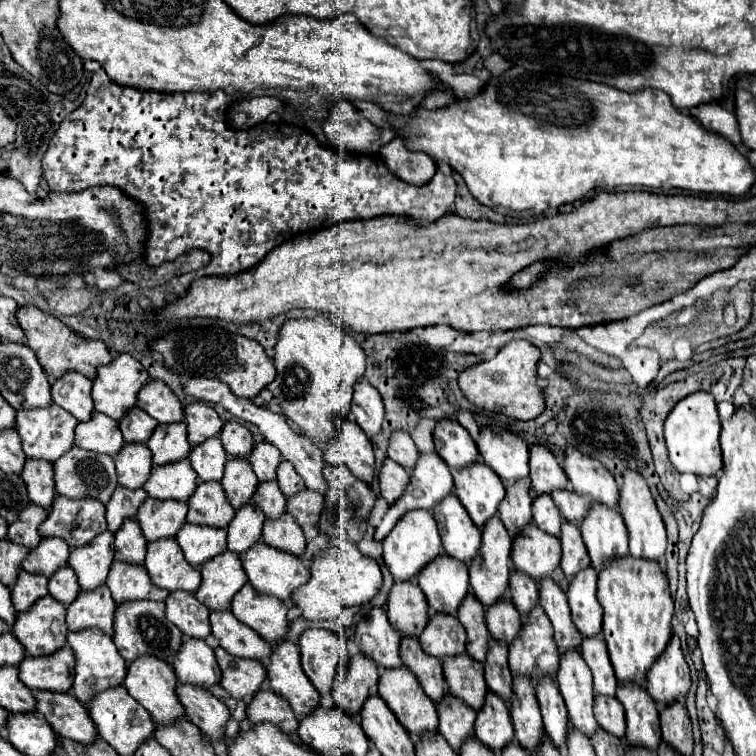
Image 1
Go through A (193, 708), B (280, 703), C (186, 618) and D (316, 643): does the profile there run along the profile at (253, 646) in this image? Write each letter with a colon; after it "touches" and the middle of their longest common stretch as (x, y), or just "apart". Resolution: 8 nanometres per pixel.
A: apart
B: apart
C: touches (209, 622)
D: apart

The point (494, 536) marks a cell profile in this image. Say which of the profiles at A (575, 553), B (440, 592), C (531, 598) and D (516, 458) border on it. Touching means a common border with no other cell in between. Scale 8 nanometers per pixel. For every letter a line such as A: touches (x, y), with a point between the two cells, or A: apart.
A: apart
B: touches (468, 576)
C: touches (508, 581)
D: apart

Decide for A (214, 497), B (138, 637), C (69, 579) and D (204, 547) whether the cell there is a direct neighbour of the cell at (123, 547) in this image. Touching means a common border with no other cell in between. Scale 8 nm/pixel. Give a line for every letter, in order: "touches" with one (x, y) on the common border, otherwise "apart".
A: apart
B: apart
C: apart
D: apart

